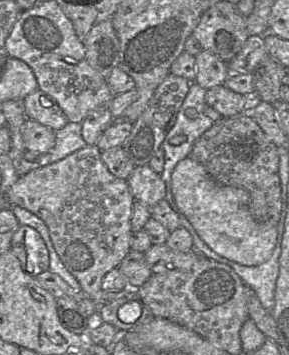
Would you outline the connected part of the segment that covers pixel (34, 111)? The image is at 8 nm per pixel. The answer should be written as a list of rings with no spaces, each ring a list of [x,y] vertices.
[[[40,89],[27,95],[21,104],[27,119],[37,121],[53,131],[62,129],[68,123],[56,100]]]

